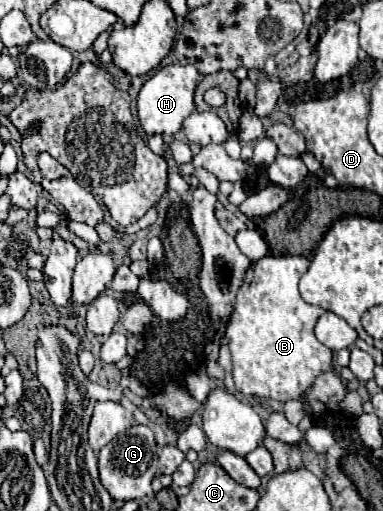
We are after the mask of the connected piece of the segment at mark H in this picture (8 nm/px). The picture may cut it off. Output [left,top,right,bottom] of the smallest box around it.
[137,64,201,136]

